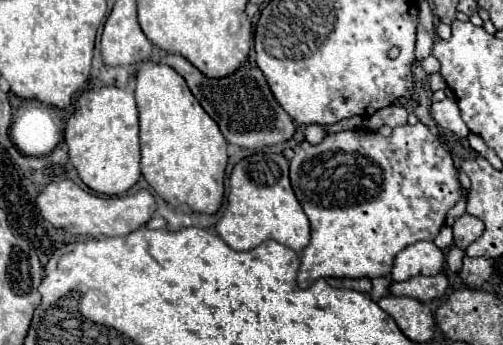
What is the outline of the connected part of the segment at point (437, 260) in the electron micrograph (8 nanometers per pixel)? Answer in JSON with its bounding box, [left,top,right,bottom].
[391,241,445,283]

